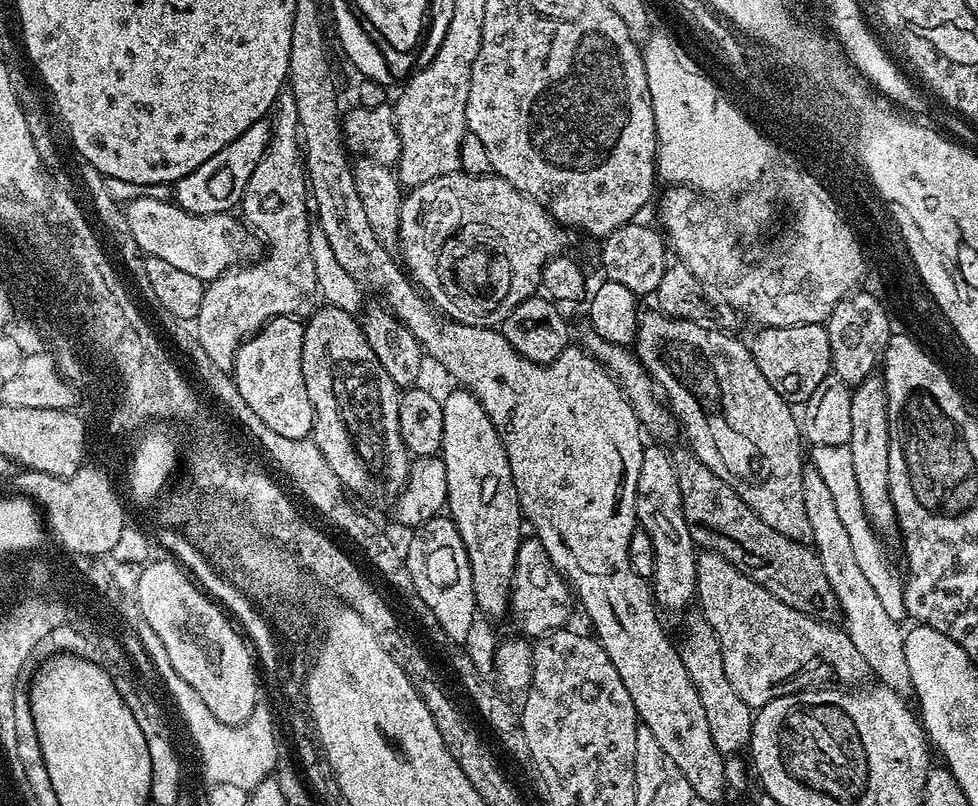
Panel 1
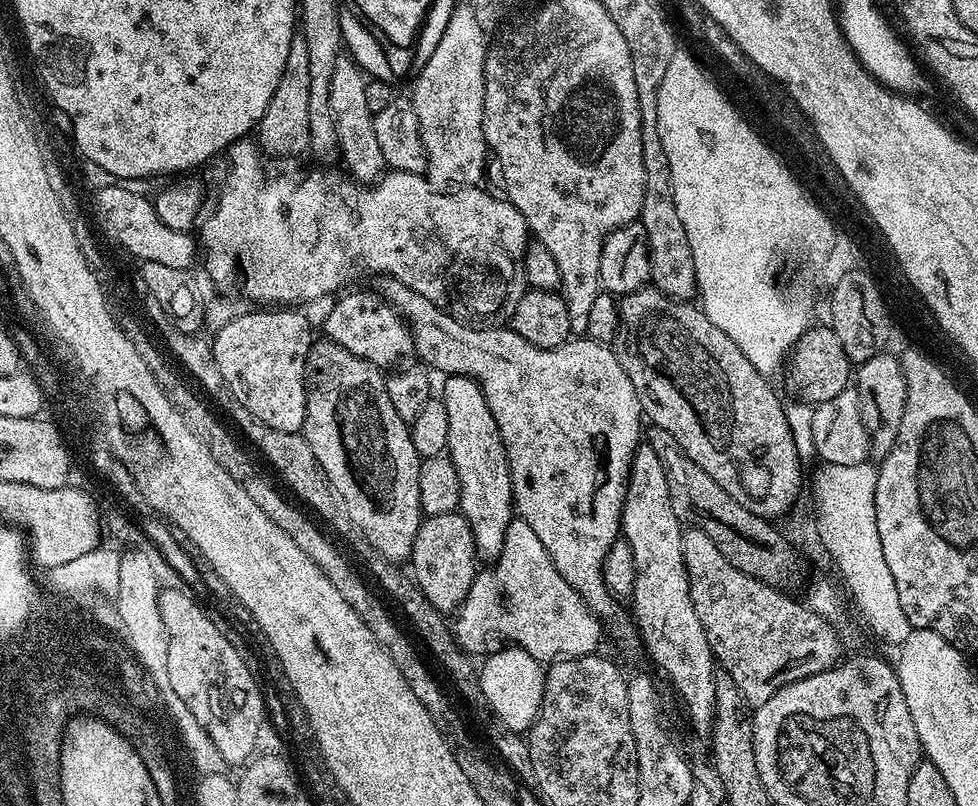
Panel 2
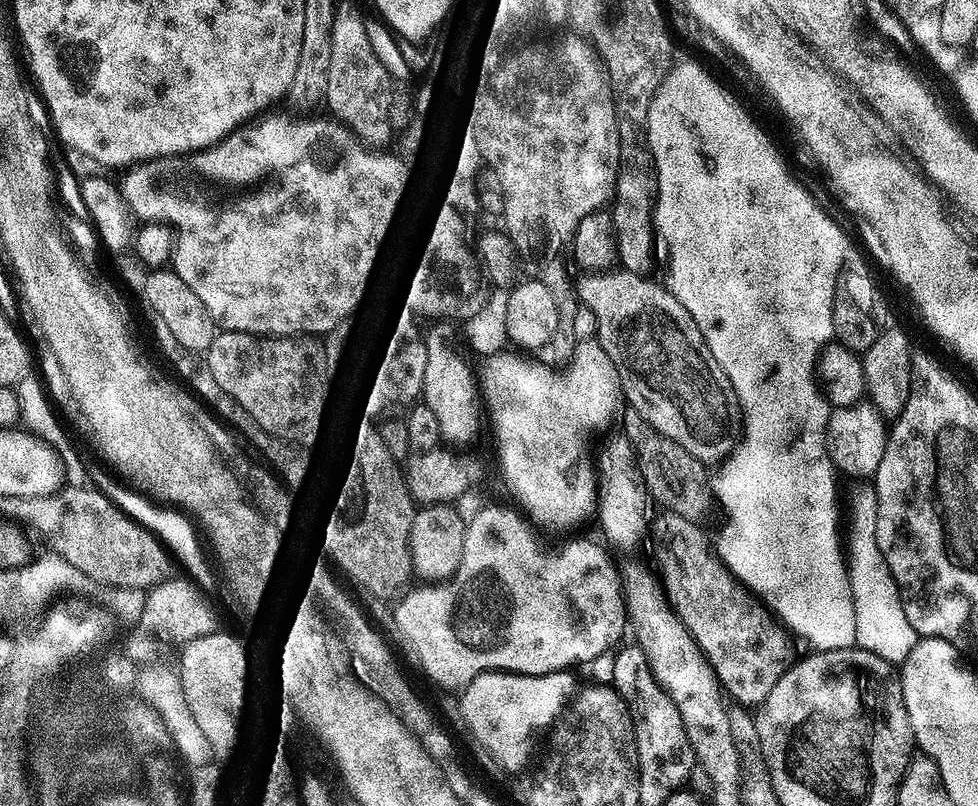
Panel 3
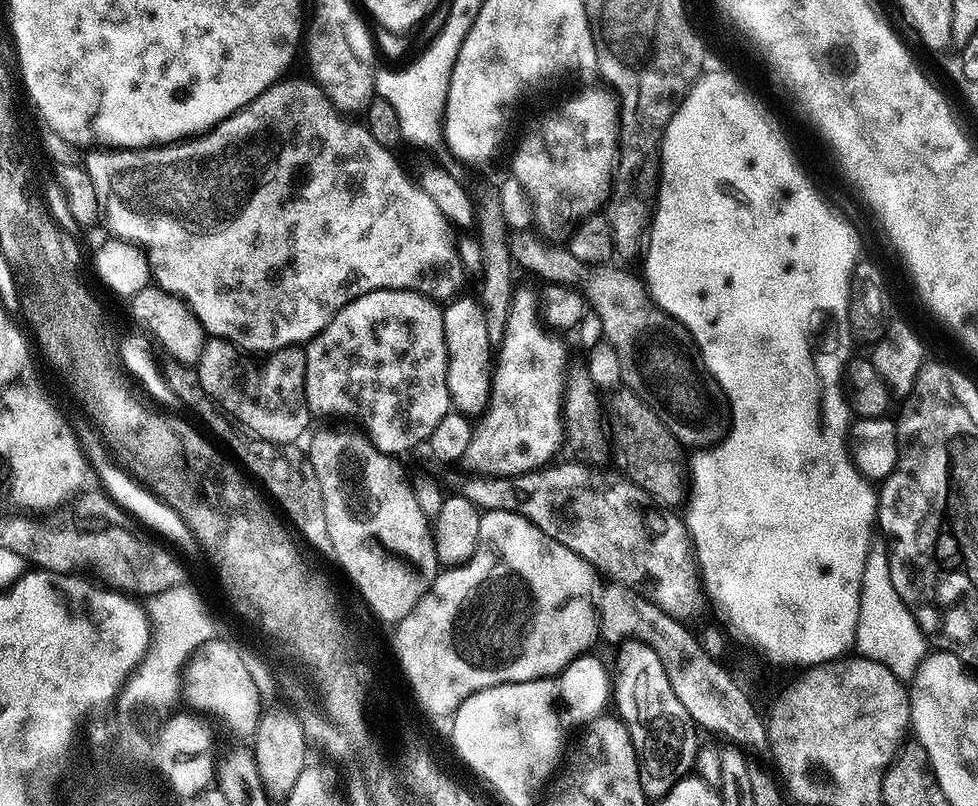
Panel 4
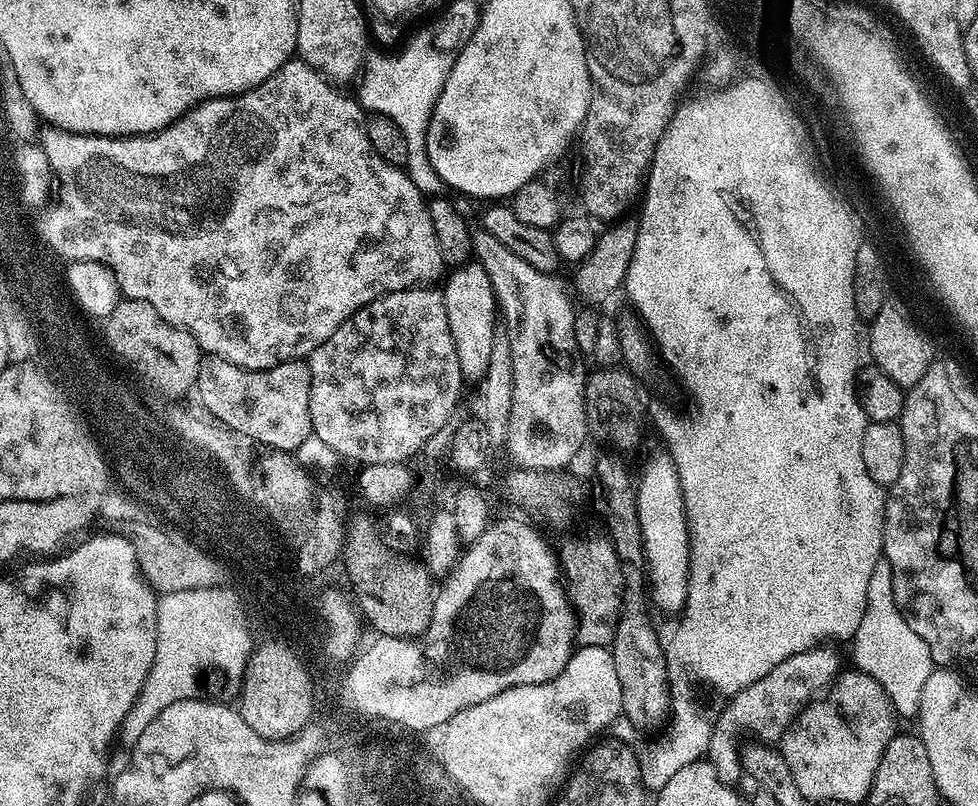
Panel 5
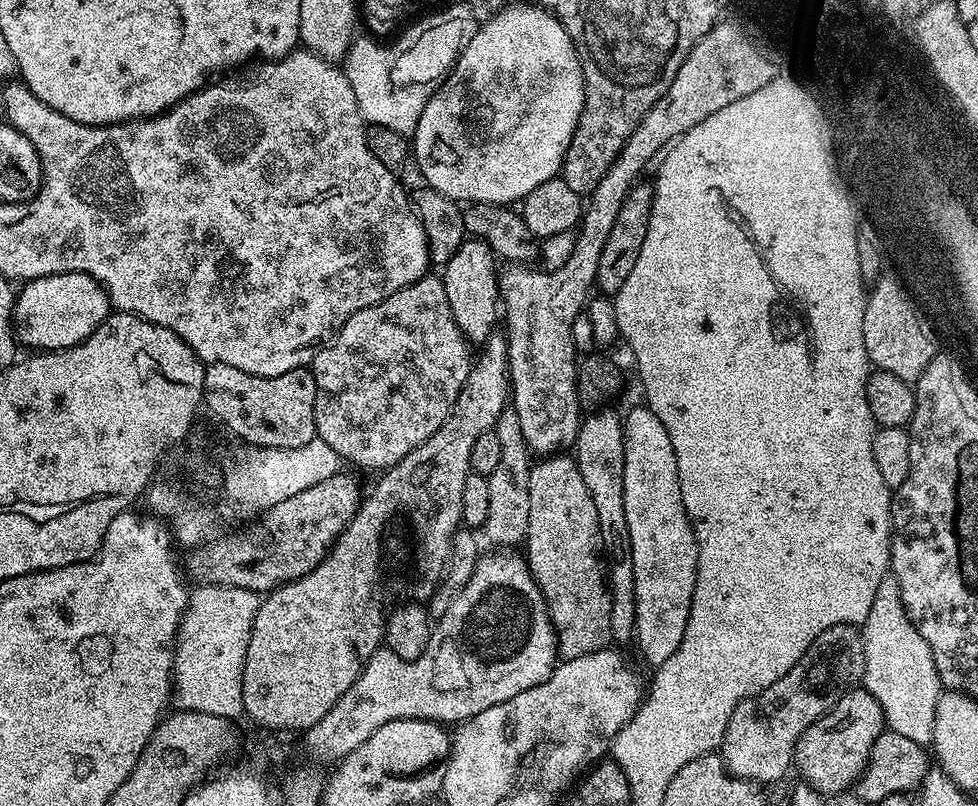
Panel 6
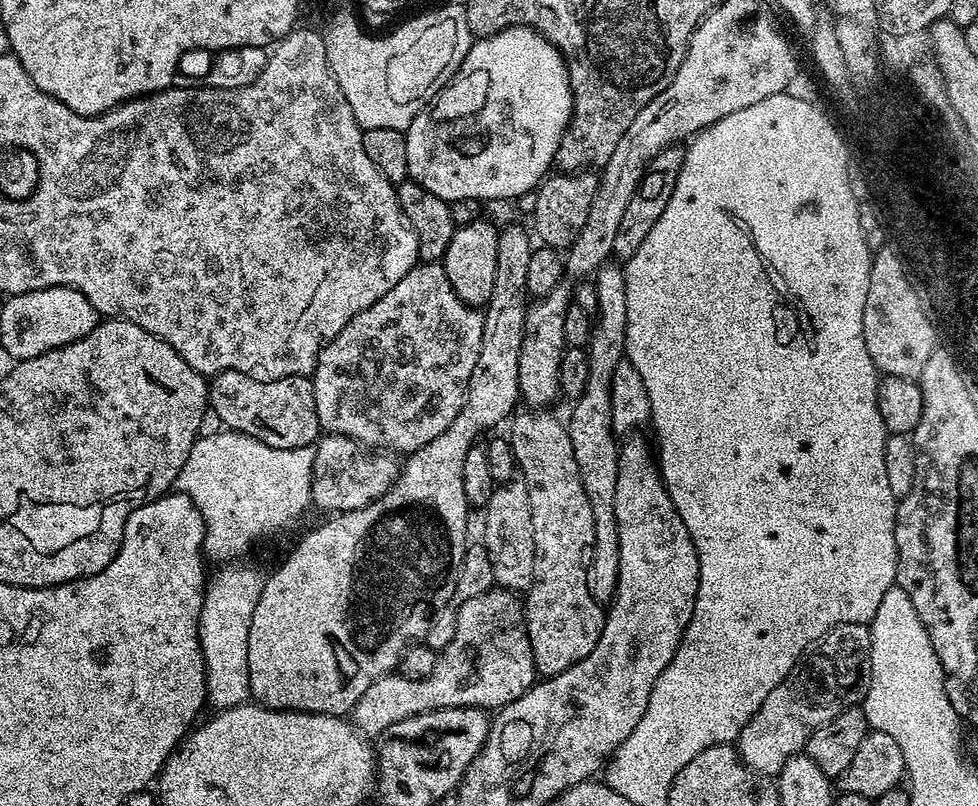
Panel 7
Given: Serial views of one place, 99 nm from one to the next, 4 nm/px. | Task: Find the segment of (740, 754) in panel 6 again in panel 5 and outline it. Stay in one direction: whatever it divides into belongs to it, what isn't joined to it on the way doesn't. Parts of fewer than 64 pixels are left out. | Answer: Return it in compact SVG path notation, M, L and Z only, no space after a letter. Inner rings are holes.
M817 646L802 654L794 654L786 658L786 662L778 662L778 666L774 666L774 670L766 674L766 678L750 682L750 686L729 699L732 701L721 710L720 717L712 724L710 746L706 753L706 759L714 766L714 774L718 774L720 781L736 786L740 780L740 756L736 753L736 739L740 732L753 732L760 740L779 741L800 709L811 704L840 675L840 656L832 648L835 647Z

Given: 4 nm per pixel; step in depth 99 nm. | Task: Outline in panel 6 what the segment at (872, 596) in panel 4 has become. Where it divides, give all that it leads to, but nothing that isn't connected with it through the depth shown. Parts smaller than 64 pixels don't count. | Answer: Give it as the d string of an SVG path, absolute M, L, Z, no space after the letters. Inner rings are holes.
M892 575L882 578L870 614L862 625L866 666L862 687L882 706L885 725L891 731L910 738L910 742L928 746L932 743L936 703L942 691L940 672L932 657L930 646L912 625L904 609L902 590Z

